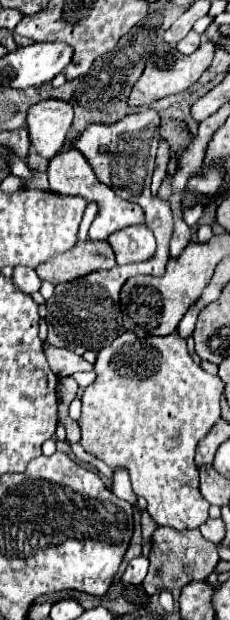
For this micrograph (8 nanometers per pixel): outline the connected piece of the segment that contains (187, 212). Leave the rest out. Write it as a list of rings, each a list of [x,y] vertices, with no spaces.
[[[200,203],[183,207],[183,219],[185,219],[185,223],[187,223],[189,227],[195,225],[195,223],[201,219],[201,215],[203,215],[203,206]]]

